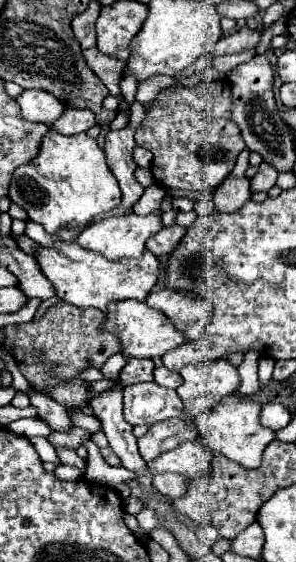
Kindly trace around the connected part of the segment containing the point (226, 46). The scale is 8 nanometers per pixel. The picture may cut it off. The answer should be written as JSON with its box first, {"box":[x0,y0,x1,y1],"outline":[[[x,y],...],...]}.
{"box":[211,25,261,55],"outline":[[[247,25],[247,27],[241,27],[239,31],[235,31],[233,35],[219,39],[219,41],[217,41],[217,47],[213,47],[211,53],[215,53],[215,55],[237,53],[237,51],[255,47],[255,45],[259,43],[259,37],[261,37],[259,31],[257,31],[257,29],[251,29],[251,27]]]}

